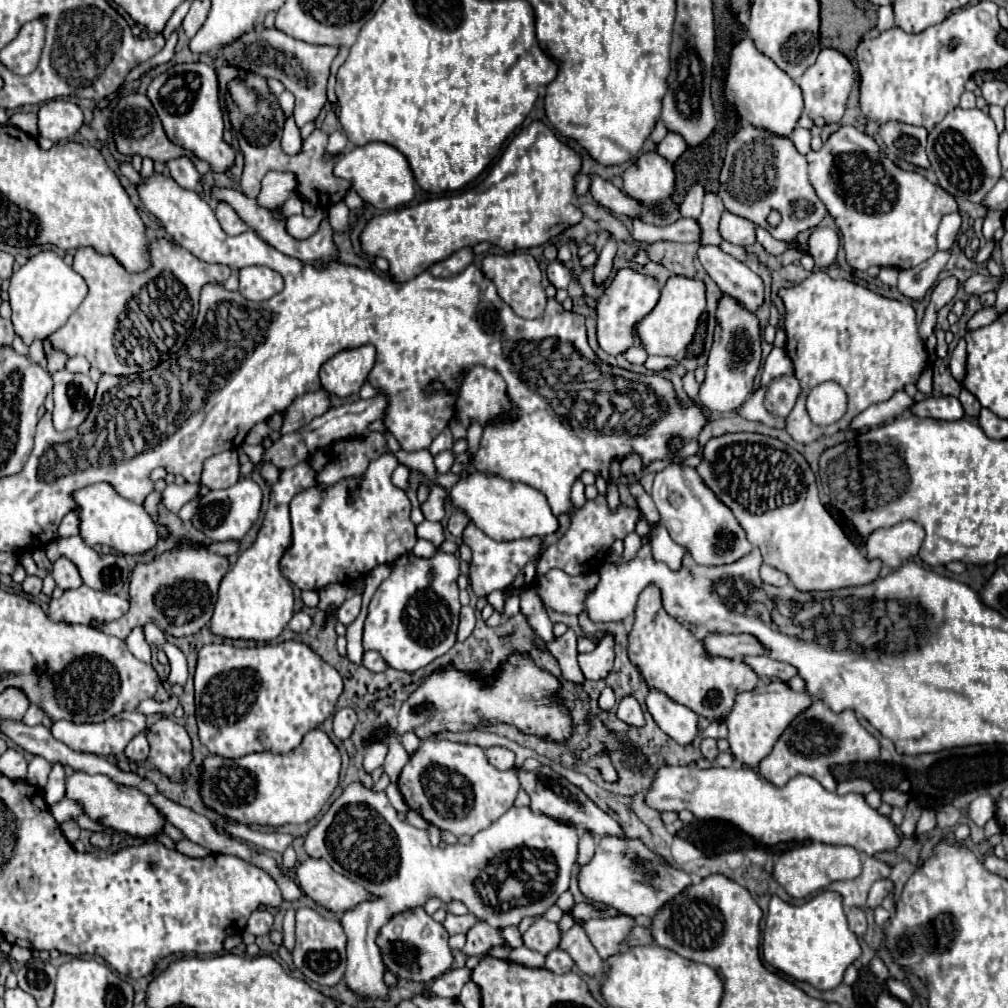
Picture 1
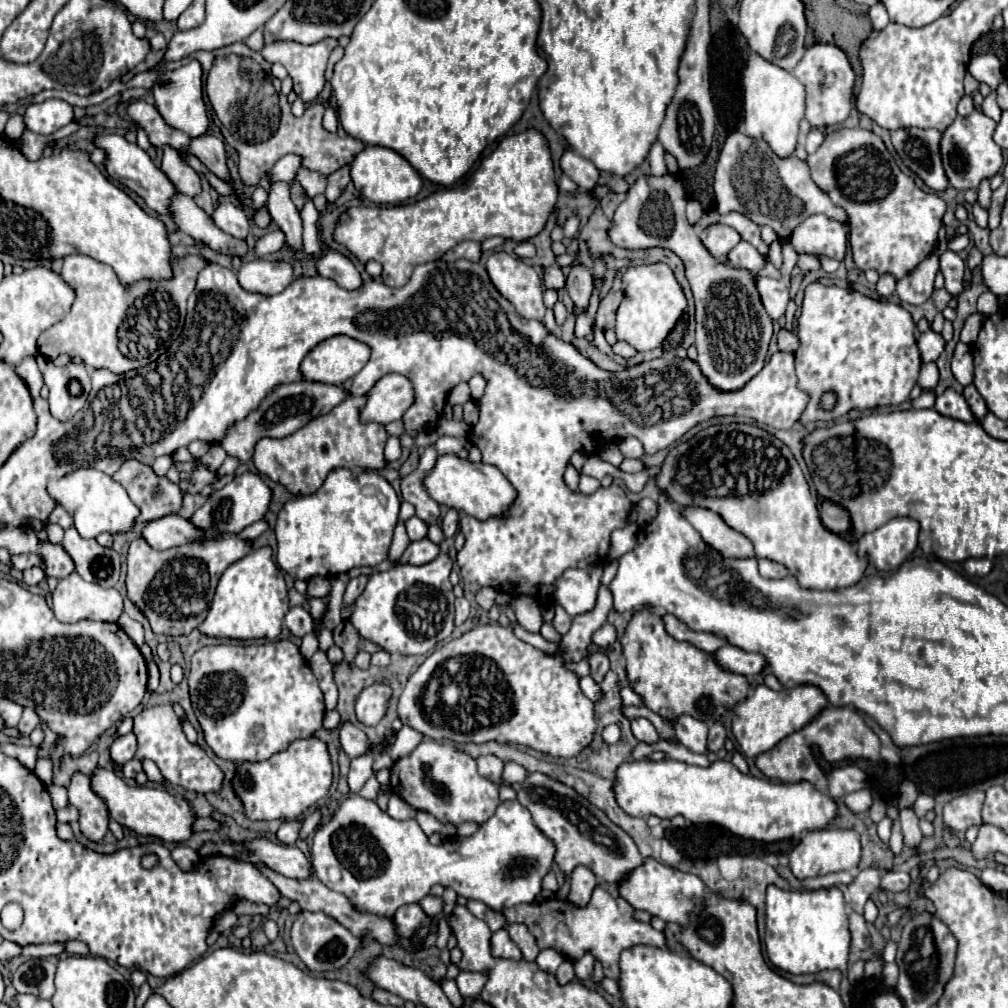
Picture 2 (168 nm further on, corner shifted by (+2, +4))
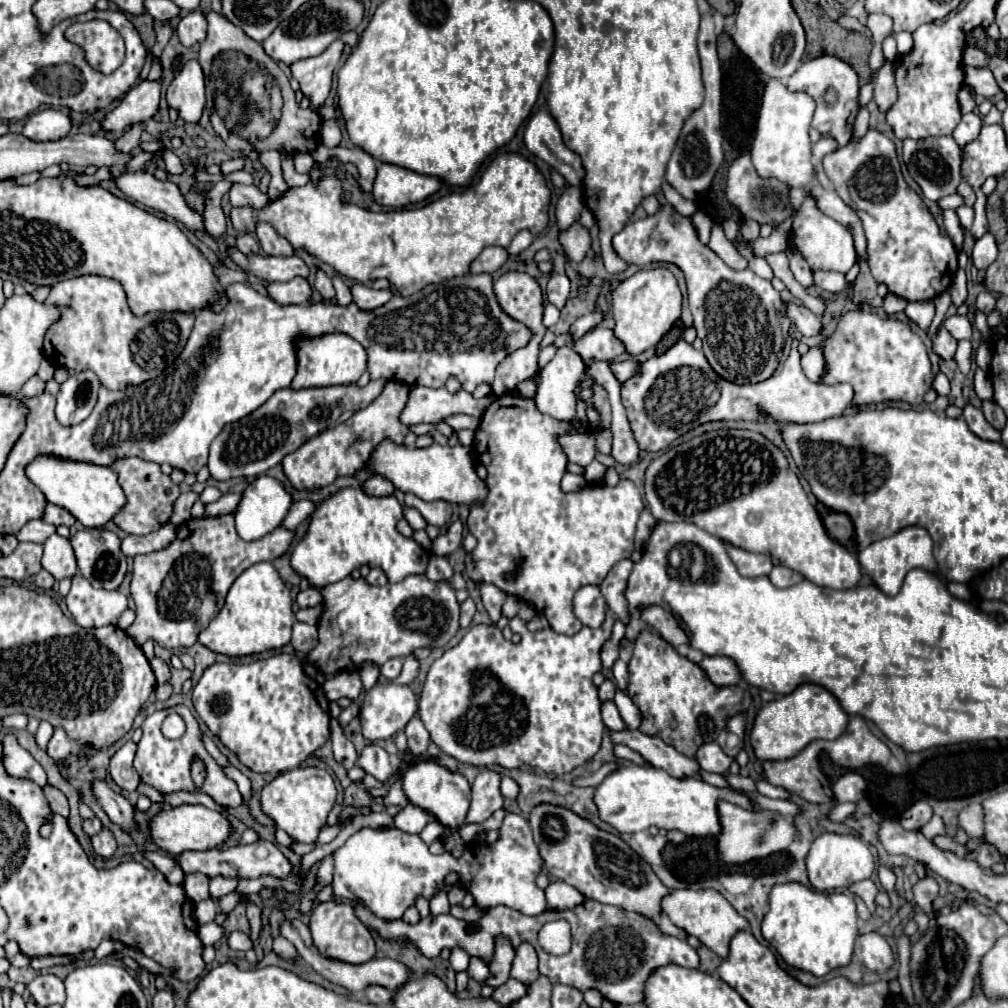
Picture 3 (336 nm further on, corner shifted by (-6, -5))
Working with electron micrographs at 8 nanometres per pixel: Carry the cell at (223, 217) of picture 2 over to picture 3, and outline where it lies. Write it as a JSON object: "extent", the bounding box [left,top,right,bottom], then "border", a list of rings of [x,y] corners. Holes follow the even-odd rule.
{"extent":[236,233,260,255],"border":[[[250,233],[238,235],[236,247],[238,247],[238,251],[242,251],[244,255],[258,255],[258,253],[260,253],[260,243],[258,243],[256,237],[250,235]]]}

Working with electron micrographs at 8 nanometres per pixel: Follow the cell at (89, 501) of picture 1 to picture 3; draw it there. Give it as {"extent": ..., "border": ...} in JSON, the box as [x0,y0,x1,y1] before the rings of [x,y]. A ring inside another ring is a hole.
{"extent":[26,455,124,527],"border":[[[38,455],[26,465],[26,477],[44,493],[44,497],[68,509],[84,527],[102,527],[110,521],[116,509],[124,507],[124,491],[116,481],[112,467],[102,467],[84,461],[70,461],[54,455]]]}

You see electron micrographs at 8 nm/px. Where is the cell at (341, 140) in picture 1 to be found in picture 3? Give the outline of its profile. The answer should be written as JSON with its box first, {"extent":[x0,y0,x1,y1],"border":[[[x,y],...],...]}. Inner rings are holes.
{"extent":[320,119,342,147],"border":[[[336,119],[324,121],[322,129],[320,129],[320,143],[326,147],[336,147],[340,143],[340,139],[342,139],[342,135],[340,135]]]}

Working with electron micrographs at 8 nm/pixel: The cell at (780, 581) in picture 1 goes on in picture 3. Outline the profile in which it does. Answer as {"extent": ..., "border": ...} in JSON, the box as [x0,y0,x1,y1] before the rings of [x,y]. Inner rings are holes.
{"extent":[768,565,804,587],"border":[[[776,565],[768,577],[776,587],[790,587],[790,585],[796,585],[804,579],[800,573],[796,573],[794,569],[788,569],[784,565]]]}

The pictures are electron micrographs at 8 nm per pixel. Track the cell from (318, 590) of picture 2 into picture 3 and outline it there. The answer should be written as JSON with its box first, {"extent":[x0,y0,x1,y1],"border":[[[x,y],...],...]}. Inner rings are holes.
{"extent":[296,587,322,609],"border":[[[308,587],[308,589],[304,589],[304,591],[298,593],[296,603],[298,603],[298,607],[302,607],[302,609],[304,609],[304,607],[318,607],[318,605],[322,605],[320,591],[318,591],[316,587]]]}

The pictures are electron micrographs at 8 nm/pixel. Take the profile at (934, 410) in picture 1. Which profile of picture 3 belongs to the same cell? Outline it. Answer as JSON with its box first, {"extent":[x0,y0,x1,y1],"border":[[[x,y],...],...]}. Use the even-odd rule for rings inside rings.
{"extent":[962,405,1000,441],"border":[[[966,405],[964,407],[964,413],[962,413],[962,419],[968,423],[970,431],[974,431],[980,439],[988,439],[988,441],[1000,441],[1000,431],[994,429],[986,417],[982,415],[980,409],[972,407],[972,405]]]}

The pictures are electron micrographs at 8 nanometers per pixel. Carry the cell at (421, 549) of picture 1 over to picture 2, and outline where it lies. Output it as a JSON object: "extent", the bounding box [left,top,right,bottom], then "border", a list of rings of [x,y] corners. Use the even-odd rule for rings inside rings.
{"extent":[398,538,440,564],"border":[[[422,538],[418,542],[410,542],[410,546],[406,548],[398,564],[426,564],[434,560],[438,554],[440,554],[440,548],[428,538]]]}

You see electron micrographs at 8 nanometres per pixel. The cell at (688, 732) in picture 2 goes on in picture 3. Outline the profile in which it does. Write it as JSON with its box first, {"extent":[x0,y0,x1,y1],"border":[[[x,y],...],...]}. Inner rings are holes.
{"extent":[696,741,734,775],"border":[[[712,741],[712,743],[702,745],[702,747],[698,749],[696,761],[700,763],[700,767],[702,767],[704,771],[724,775],[734,759],[732,759],[730,755],[726,755],[726,753],[720,749],[720,745],[718,745],[716,741]]]}

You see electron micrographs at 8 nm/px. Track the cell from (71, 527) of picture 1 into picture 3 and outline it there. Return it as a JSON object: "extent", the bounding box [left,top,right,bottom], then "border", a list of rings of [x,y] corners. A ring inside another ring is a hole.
{"extent":[42,503,76,527],"border":[[[46,503],[44,507],[44,513],[42,513],[42,519],[46,523],[52,523],[52,525],[66,525],[66,527],[72,527],[76,523],[74,515],[70,511],[66,511],[64,507],[58,507],[54,503]]]}

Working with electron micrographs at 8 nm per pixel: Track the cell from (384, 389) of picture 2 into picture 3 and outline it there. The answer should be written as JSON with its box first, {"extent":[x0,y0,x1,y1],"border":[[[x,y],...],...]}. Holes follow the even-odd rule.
{"extent":[400,387,492,425],"border":[[[410,387],[408,395],[408,405],[404,407],[404,413],[400,419],[404,425],[416,425],[416,423],[436,423],[440,419],[446,419],[450,415],[472,415],[472,417],[482,417],[488,405],[492,403],[492,397],[482,397],[474,399],[472,393],[460,389],[456,393],[446,391],[446,387],[430,389],[430,387]]]}

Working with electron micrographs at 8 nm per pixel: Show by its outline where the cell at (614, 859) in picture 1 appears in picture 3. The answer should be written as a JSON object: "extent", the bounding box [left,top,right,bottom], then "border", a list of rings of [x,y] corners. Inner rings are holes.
{"extent":[662,889,750,959],"border":[[[678,889],[678,891],[670,891],[670,895],[664,897],[664,901],[662,901],[662,909],[672,919],[674,925],[688,931],[688,935],[698,937],[708,949],[712,949],[722,959],[728,957],[728,945],[730,945],[732,937],[738,931],[750,929],[748,919],[744,919],[740,913],[736,913],[736,909],[716,889],[704,889],[704,891]]]}

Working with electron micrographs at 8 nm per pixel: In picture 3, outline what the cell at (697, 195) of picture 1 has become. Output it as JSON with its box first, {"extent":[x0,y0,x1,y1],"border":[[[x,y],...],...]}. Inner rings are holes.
{"extent":[692,211,712,245],"border":[[[698,211],[698,213],[694,213],[692,221],[694,221],[696,229],[698,229],[698,237],[700,237],[700,241],[702,241],[704,245],[708,245],[708,239],[710,239],[710,227],[712,227],[712,219],[710,219],[708,215],[704,215],[702,211]]]}

